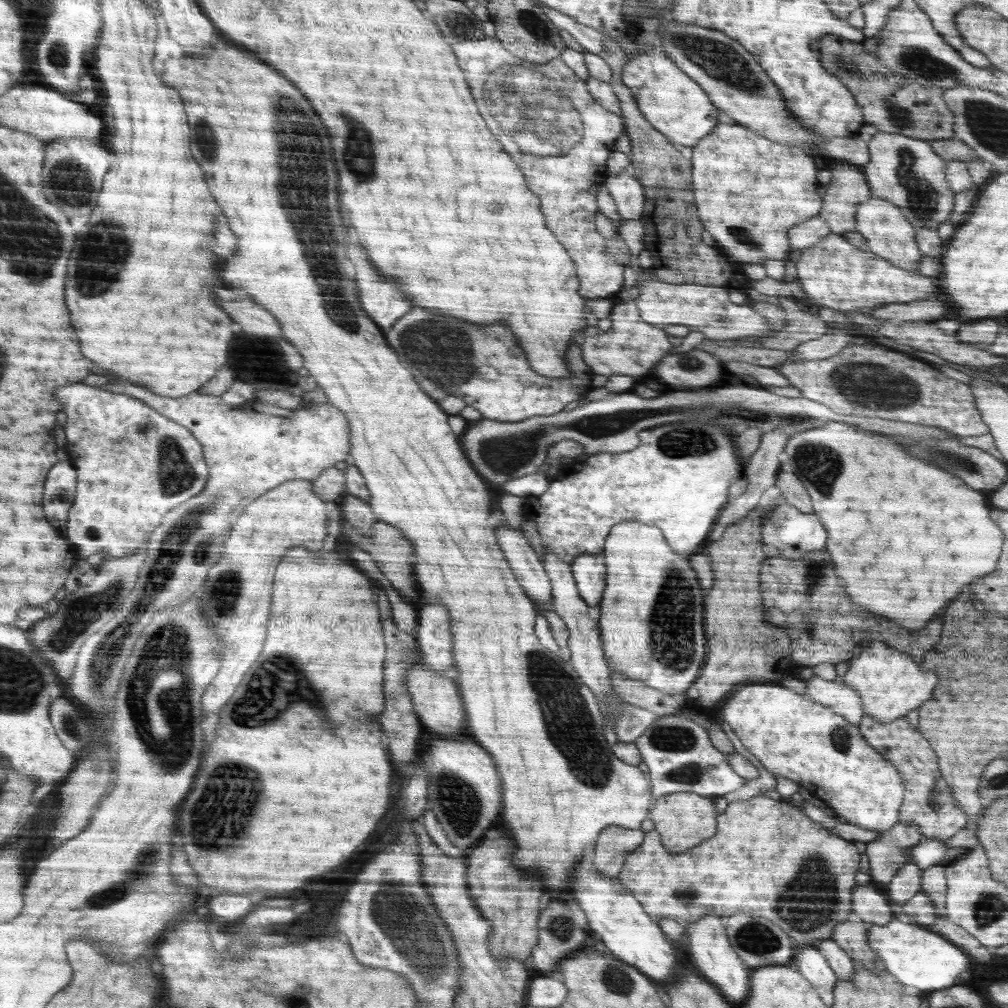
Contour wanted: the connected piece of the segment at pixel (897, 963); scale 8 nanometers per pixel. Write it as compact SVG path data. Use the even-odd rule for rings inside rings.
M894 916L890 924L884 926L873 925L868 936L872 952L876 952L876 956L884 962L886 970L898 982L918 990L938 990L952 986L956 976L968 968L970 956L932 930L920 928L916 924L906 924L898 918L903 917Z

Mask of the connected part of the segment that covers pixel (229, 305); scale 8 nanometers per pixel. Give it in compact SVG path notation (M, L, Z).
M216 294L214 298L234 318L234 322L240 324L244 334L266 336L266 338L280 336L280 326L274 320L274 316L268 310L264 310L262 306L258 306L256 302L252 302L252 300L230 302L230 300L222 300L220 294Z

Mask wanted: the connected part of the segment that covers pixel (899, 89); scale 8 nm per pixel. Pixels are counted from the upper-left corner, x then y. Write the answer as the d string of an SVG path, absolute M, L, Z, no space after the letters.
M826 34L818 38L816 51L820 52L820 65L840 79L854 95L856 102L862 107L865 124L872 124L880 133L902 133L925 141L955 137L955 116L943 99L942 89L922 86L911 80L904 80L902 76L890 74L876 54L866 52L862 42Z

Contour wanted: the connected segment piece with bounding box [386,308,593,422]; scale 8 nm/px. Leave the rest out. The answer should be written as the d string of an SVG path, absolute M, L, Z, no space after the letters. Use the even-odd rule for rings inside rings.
M412 308L412 312L404 316L404 320L399 320L398 324L386 330L390 330L386 336L387 342L392 344L392 348L396 348L396 352L400 352L399 358L404 360L404 366L412 368L414 374L420 372L416 374L415 380L424 384L424 392L428 392L428 397L437 402L452 396L460 398L468 406L478 410L481 418L488 418L488 420L520 422L536 416L558 415L570 402L580 399L590 391L590 388L593 388L591 384L593 374L582 362L580 346L572 348L572 368L576 368L576 376L572 376L572 380L548 382L544 380L544 376L538 376L530 370L524 358L524 352L516 348L516 342L504 324L492 324L492 328L474 328L466 322L460 322L460 320L456 322L454 318L438 316L434 312L424 312L422 308ZM490 368L494 374L490 374L486 380L484 372L486 370L490 372Z

